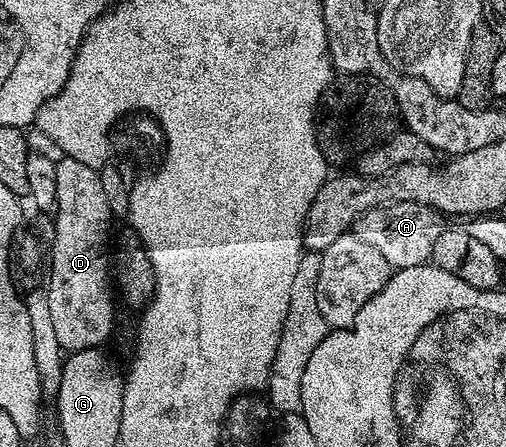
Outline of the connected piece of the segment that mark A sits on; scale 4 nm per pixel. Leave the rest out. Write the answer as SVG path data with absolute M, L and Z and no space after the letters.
M390 203L375 207L362 213L354 224L354 234L374 245L374 249L386 257L393 269L425 266L431 260L434 245L445 229L445 216L432 207L423 207L417 203Z

